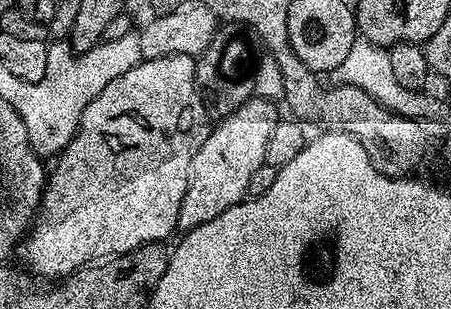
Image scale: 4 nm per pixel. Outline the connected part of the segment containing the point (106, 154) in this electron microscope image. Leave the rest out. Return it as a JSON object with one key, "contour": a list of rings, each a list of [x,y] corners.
{"contour":[[[161,55],[157,59],[143,59],[133,69],[129,69],[129,73],[121,73],[121,77],[109,81],[109,85],[105,85],[105,89],[101,89],[101,93],[97,93],[97,97],[93,97],[93,101],[89,101],[89,105],[83,110],[79,127],[71,138],[71,143],[54,160],[55,168],[52,171],[50,168],[49,174],[46,176],[43,200],[39,202],[38,212],[27,234],[24,235],[22,243],[17,248],[17,255],[23,258],[24,265],[28,267],[26,270],[32,276],[40,275],[40,277],[35,277],[43,281],[62,281],[80,267],[98,263],[104,259],[112,259],[114,255],[124,255],[146,243],[167,241],[171,230],[173,232],[176,230],[181,209],[181,197],[185,197],[191,162],[193,157],[197,157],[201,145],[205,145],[205,137],[209,130],[209,122],[207,123],[209,112],[203,106],[200,88],[195,86],[195,64],[196,60],[190,55]]]}

